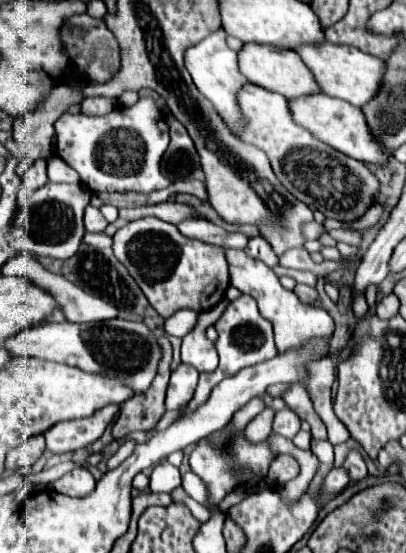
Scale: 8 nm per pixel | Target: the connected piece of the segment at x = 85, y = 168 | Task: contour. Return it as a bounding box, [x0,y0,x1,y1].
[55,97,171,193]

